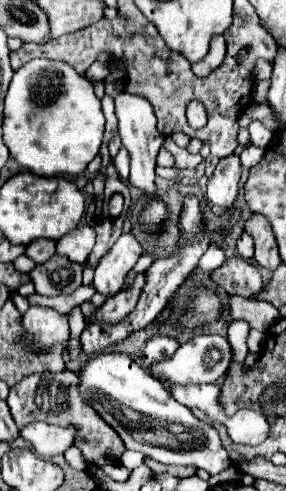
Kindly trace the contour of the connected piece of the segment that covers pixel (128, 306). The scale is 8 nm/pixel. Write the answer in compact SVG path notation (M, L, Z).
M140 272L140 274L136 276L134 284L132 284L128 290L122 290L122 292L118 292L116 296L108 298L108 300L98 308L94 320L90 320L90 322L96 322L96 320L98 320L98 322L108 322L108 324L112 324L112 322L118 322L118 320L126 318L126 316L134 310L138 298L140 298L140 294L142 294L144 284L146 284L146 272Z

